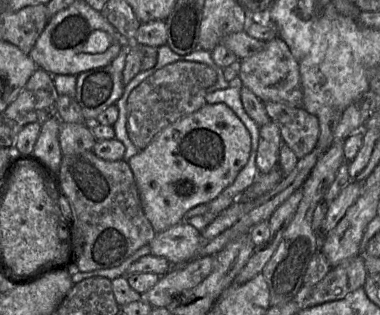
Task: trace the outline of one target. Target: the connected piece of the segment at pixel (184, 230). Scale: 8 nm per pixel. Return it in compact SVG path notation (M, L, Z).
M180 222L155 235L149 243L151 254L166 258L171 265L187 263L198 253L200 233L192 225Z

